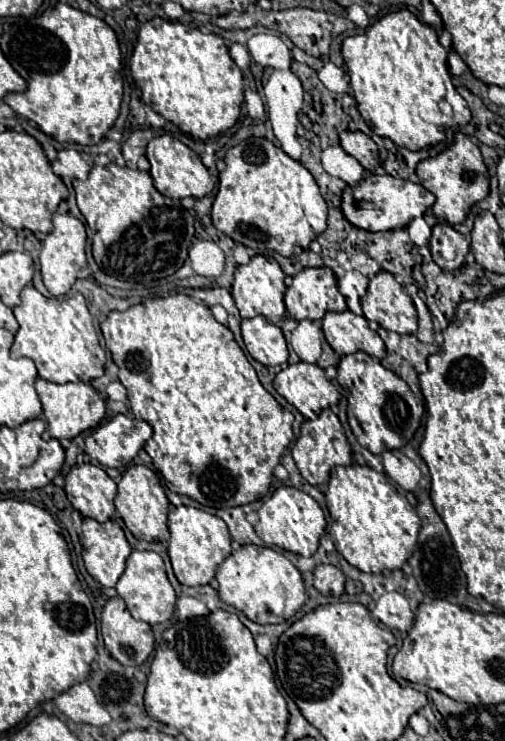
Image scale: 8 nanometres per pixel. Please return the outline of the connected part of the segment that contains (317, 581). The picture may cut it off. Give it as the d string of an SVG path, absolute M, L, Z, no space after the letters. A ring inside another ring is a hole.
M318 565L314 569L314 587L322 595L340 597L344 593L344 581L346 581L344 573L334 565Z

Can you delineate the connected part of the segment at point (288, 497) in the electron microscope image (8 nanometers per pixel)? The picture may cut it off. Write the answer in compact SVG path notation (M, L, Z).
M282 485L258 509L258 523L254 529L266 545L276 545L290 553L310 557L318 549L320 535L326 529L326 519L324 511L310 495L292 485Z

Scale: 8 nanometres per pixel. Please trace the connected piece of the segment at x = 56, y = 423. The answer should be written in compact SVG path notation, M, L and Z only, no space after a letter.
M36 379L36 393L42 401L42 411L48 421L46 435L54 439L74 439L80 433L94 429L106 415L106 401L98 395L98 391L88 383L50 383L46 379Z

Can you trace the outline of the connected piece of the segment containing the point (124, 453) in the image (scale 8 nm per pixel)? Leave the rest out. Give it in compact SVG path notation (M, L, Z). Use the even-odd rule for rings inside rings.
M116 415L112 421L102 423L86 437L86 453L102 467L126 467L144 443L152 437L152 427L146 421Z

